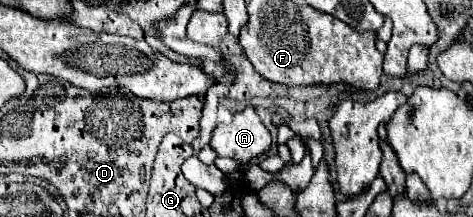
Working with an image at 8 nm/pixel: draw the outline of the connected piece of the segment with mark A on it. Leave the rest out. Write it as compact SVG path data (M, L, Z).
M246 107L244 111L234 113L230 123L218 123L210 137L210 147L216 151L218 157L232 157L240 163L256 161L258 155L270 149L270 143L272 143L272 137L252 107Z

